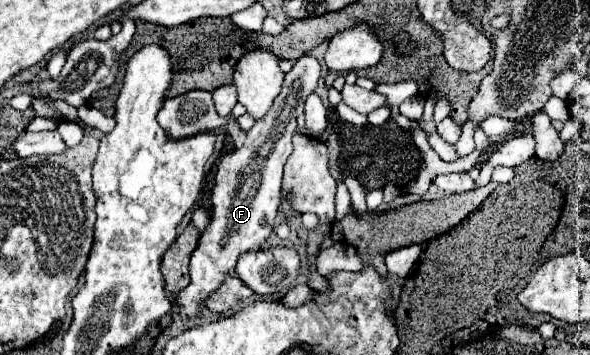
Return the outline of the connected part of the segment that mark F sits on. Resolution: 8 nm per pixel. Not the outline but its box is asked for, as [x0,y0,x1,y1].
[177,54,321,322]

